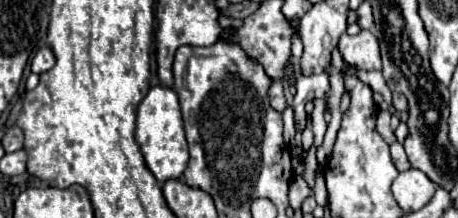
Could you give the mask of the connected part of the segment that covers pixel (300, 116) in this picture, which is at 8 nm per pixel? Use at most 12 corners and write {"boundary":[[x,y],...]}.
{"boundary":[[295,63],[293,99],[299,131],[305,129],[305,103],[327,95],[329,71],[304,76]]}

